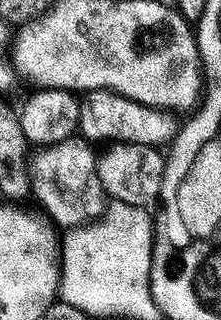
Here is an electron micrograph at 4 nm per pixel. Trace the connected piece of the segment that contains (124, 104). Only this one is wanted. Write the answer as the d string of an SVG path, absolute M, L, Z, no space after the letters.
M87 92L80 100L80 118L78 132L81 139L87 142L106 140L120 144L152 144L173 141L178 135L180 124L173 115L159 108L149 108L140 102L132 102L115 92Z

